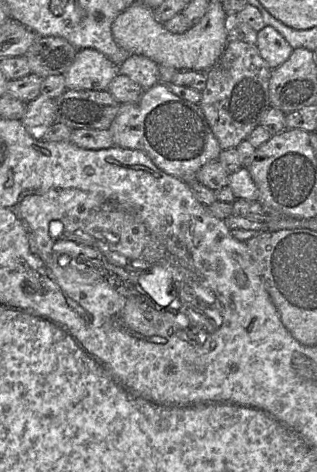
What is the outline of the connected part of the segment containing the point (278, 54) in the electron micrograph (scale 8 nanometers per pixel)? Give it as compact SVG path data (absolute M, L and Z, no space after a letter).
M269 25L257 32L256 46L272 70L282 65L294 50L281 34Z

